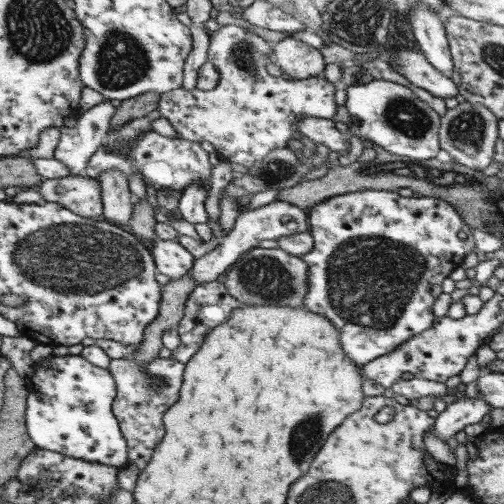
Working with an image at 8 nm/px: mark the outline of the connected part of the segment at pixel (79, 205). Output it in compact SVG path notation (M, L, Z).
M69 175L67 178L44 179L37 188L47 201L65 205L79 216L103 217L104 197L99 179Z

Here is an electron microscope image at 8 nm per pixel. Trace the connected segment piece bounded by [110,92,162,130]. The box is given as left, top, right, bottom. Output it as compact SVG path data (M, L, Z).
M147 92L145 95L135 96L121 102L112 120L113 130L133 119L140 119L159 109L162 96L157 92Z

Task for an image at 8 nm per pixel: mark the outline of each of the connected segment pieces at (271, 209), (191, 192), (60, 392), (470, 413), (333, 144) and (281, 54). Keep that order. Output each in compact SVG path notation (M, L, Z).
M275 200L272 203L241 213L228 235L207 254L196 259L191 273L200 284L215 282L221 274L228 273L240 256L258 247L262 240L277 241L285 236L301 234L308 230L307 210L285 200Z
M193 182L192 186L182 192L176 215L192 224L209 222L209 216L205 210L207 196L209 196L209 187L205 183Z
M49 355L33 364L26 424L36 447L81 461L99 462L113 468L130 463L129 446L113 405L118 388L107 368L95 366L79 355Z
M459 393L455 400L446 404L444 410L434 418L432 432L437 439L445 441L457 434L459 430L463 430L467 424L480 422L491 409L493 408L480 398L480 394L473 399L467 399Z
M309 117L301 119L300 123L296 126L298 130L312 140L323 152L335 151L338 154L347 149L349 145L347 140L343 139L341 133L334 127L334 121L325 120L322 118Z
M290 37L273 46L273 56L286 76L299 80L321 75L325 65L317 49Z

